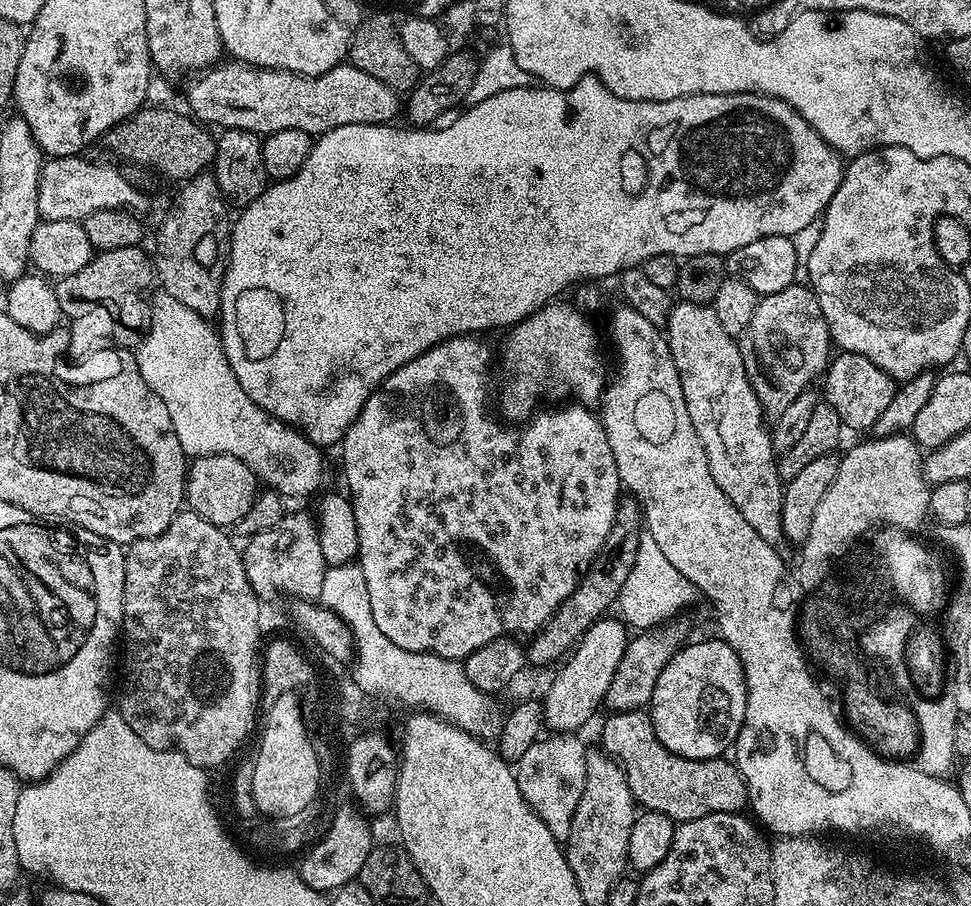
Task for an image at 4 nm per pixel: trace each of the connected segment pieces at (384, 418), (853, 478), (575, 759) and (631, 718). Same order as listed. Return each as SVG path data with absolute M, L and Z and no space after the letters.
M476 334L443 340L441 344L418 354L418 358L406 362L406 366L394 370L394 374L387 376L368 395L358 418L354 418L342 441L344 480L348 483L346 492L358 526L356 555L362 578L366 578L374 623L382 634L386 634L386 638L390 638L390 642L394 642L394 646L402 646L402 650L433 652L447 660L461 662L474 650L486 646L491 640L501 639L505 634L520 638L523 632L535 634L543 628L561 602L570 598L580 584L582 573L595 560L601 548L607 545L608 535L616 521L616 505L622 499L618 466L614 466L614 454L610 450L610 442L606 442L606 430L601 417L597 413L595 416L591 407L568 402L572 404L556 408L553 412L540 410L523 427L509 426L488 416L488 408L484 405L488 400L488 359L491 356L493 359L494 352L480 340L483 339Z
M911 435L867 439L840 456L838 474L834 482L830 482L830 490L822 494L818 510L814 510L810 534L806 534L804 543L798 548L800 561L796 568L794 564L794 575L801 589L819 589L816 587L826 581L827 561L869 524L895 521L896 524L912 527L920 523L922 515L930 514L930 485L924 478L921 449Z
M557 732L555 734L545 735L543 738L534 742L526 754L522 754L514 761L514 771L518 790L522 790L522 798L546 822L550 834L558 838L566 838L570 834L570 826L574 822L574 810L578 810L578 798L582 798L582 786L586 786L586 758L589 749L584 748L584 744L579 740L579 735L571 732Z
M647 711L613 712L608 718L604 729L600 732L600 740L604 743L601 744L603 751L607 752L624 771L624 777L632 791L632 797L636 799L636 803L641 809L666 814L671 820L683 822L702 818L711 812L739 813L747 805L746 782L731 759L691 760L666 750L666 746L662 746L662 742L658 742L658 738L652 730L652 717Z

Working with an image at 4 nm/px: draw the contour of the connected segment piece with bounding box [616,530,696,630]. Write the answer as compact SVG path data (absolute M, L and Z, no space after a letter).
M646 530L641 531L637 537L634 565L622 584L616 603L622 612L621 619L633 629L651 629L679 615L679 610L686 607L693 598L696 598L696 591L690 580L667 561L654 536Z

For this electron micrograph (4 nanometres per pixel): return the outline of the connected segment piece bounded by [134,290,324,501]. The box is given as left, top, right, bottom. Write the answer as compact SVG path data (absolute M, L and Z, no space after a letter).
M160 290L157 293L157 296L153 295L150 300L150 319L146 324L148 333L145 334L140 349L135 349L134 355L146 386L150 386L150 390L154 390L158 398L162 398L166 410L170 410L174 434L178 434L178 442L182 442L182 450L186 456L195 458L210 454L230 454L238 458L238 462L246 462L246 466L256 475L261 485L267 486L289 501L300 500L311 492L319 493L320 483L324 480L321 445L308 440L297 428L291 428L286 422L262 410L262 406L258 406L250 398L250 394L242 390L242 382L234 378L234 370L226 358L220 333L209 317L194 314L190 306L178 302L178 298L170 298L168 292Z

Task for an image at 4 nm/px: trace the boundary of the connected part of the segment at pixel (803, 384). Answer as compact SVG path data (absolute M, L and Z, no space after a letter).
M800 282L786 286L786 290L778 290L778 294L759 297L754 318L750 318L750 326L746 326L738 343L746 374L750 378L750 386L754 388L754 394L768 418L780 416L782 410L786 410L786 406L794 402L794 398L810 388L810 382L815 376L816 379L823 377L830 363L828 348L833 347L822 306L818 306L818 298L812 293L811 287Z

